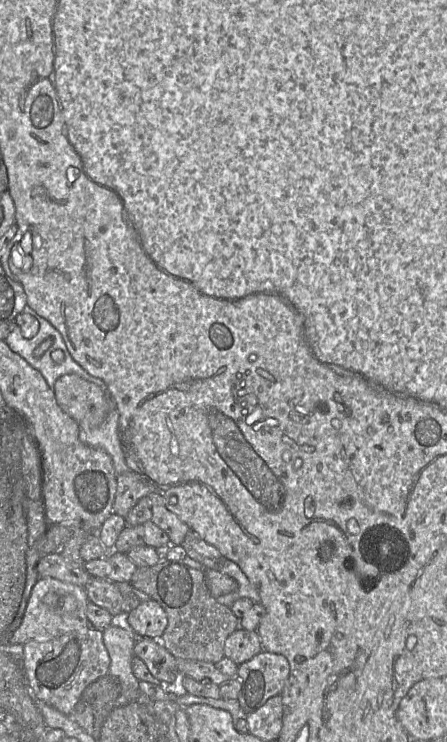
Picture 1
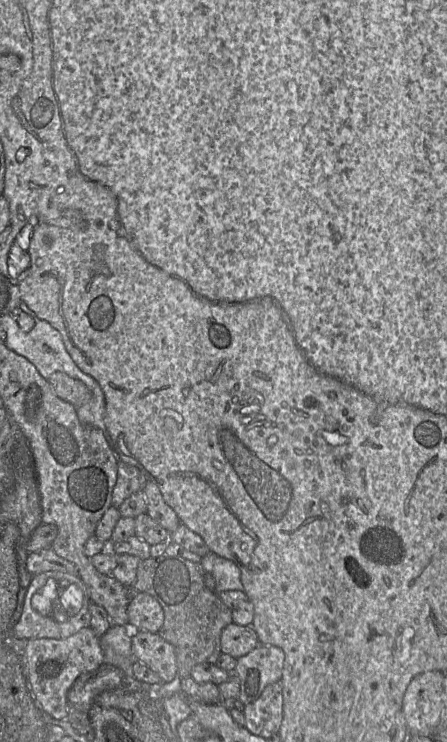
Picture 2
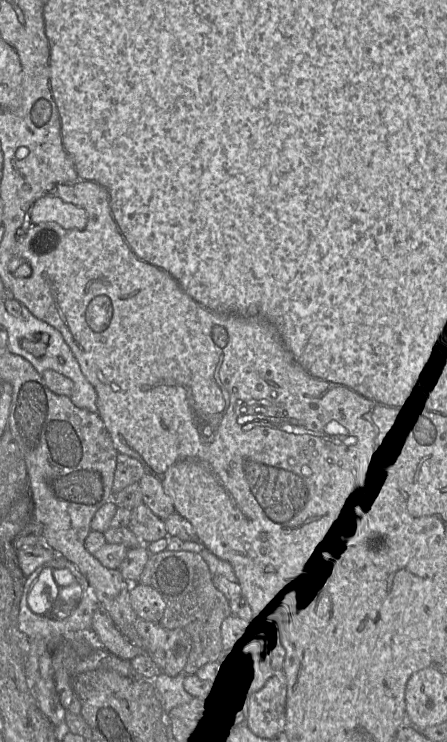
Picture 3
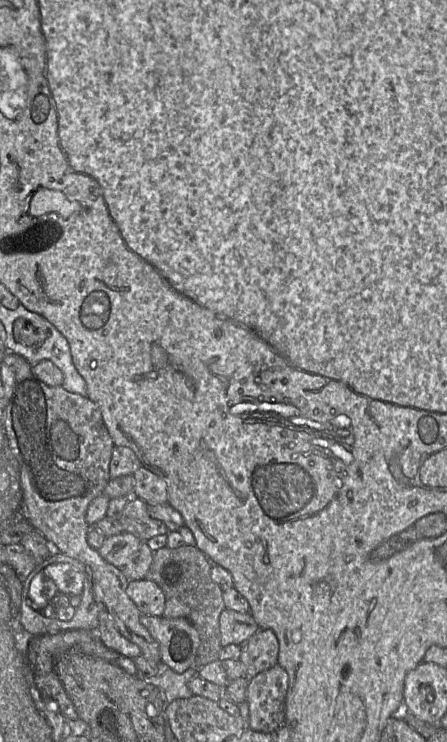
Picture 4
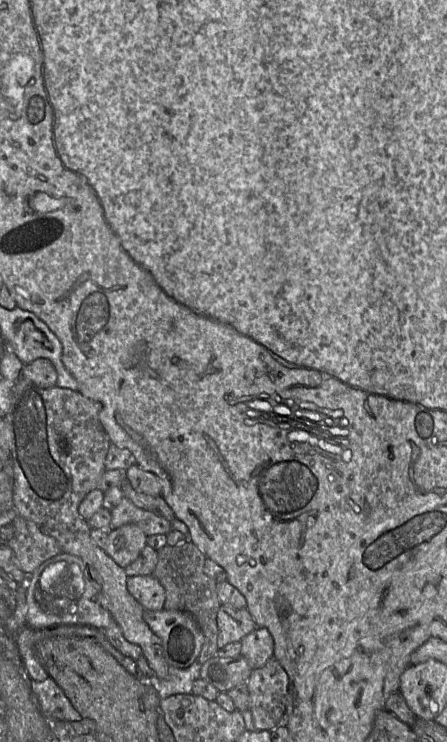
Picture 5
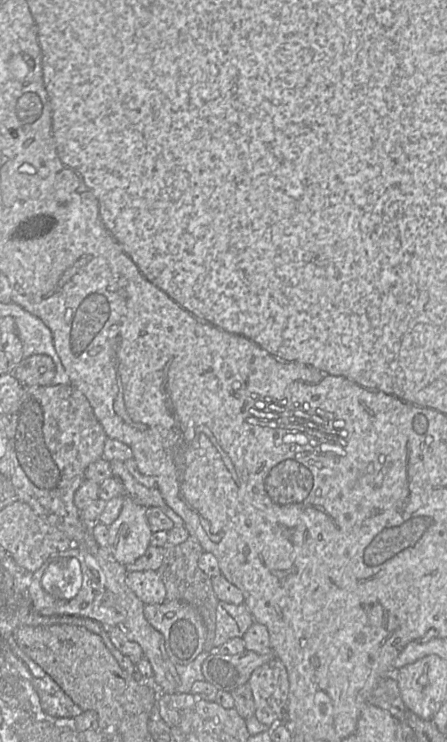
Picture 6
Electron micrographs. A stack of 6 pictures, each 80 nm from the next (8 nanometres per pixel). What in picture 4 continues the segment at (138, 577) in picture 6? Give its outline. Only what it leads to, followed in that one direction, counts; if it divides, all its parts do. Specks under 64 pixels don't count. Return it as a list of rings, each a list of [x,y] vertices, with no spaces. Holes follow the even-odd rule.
[[[146,578],[130,581],[126,592],[138,607],[141,614],[163,616],[165,596],[161,588],[155,582]]]

